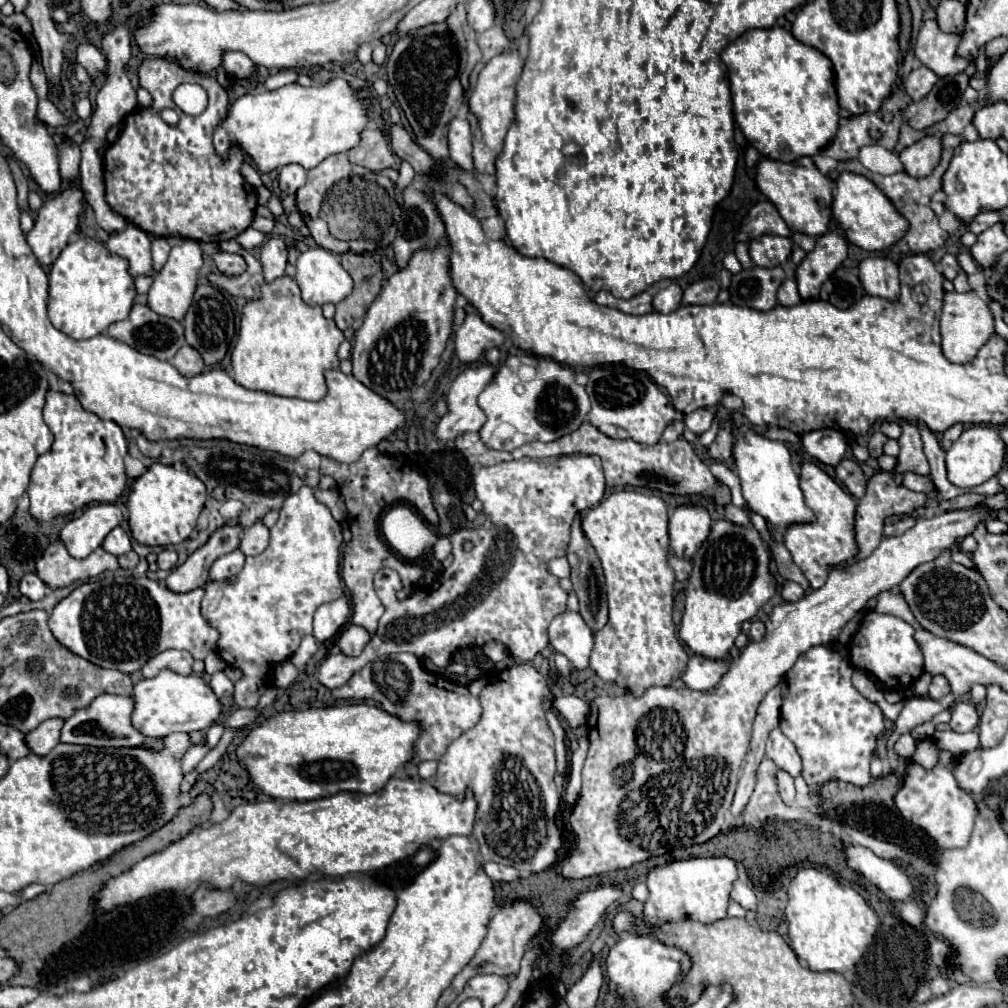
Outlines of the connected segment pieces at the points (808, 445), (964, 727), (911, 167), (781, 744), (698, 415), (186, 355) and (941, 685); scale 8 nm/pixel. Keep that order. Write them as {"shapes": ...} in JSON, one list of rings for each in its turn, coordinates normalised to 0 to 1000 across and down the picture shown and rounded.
{"shapes":[[[[806,427],[796,433],[796,440],[806,454],[821,462],[829,462],[839,448],[837,431],[831,427]]],[[[950,696],[946,700],[946,706],[944,706],[944,714],[940,716],[940,720],[946,724],[946,726],[960,726],[960,724],[968,724],[970,720],[970,706],[966,702],[964,696]]],[[[917,135],[915,139],[907,141],[905,145],[893,151],[893,159],[897,163],[897,171],[909,177],[921,175],[929,163],[933,161],[935,143],[931,135]]],[[[770,722],[760,734],[760,750],[770,756],[770,760],[782,766],[786,772],[796,768],[796,754],[790,746],[790,740]]],[[[694,405],[694,407],[687,409],[687,411],[683,411],[683,413],[679,415],[679,421],[681,421],[683,427],[687,427],[688,431],[694,433],[694,431],[698,431],[698,429],[704,425],[706,417],[708,417],[706,409],[700,407],[700,405]]],[[[181,343],[177,351],[171,355],[171,363],[181,371],[181,373],[194,373],[198,371],[204,363],[198,355],[198,351],[190,343]]],[[[927,671],[925,673],[925,679],[921,683],[921,692],[923,694],[933,694],[937,692],[938,688],[942,688],[942,681],[940,681],[940,675],[937,671]]]]}

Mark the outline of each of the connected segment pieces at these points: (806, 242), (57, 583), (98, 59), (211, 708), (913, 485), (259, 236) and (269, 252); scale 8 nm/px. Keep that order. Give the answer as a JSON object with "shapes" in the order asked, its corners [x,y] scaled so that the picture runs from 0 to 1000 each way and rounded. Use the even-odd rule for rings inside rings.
{"shapes":[[[[784,230],[784,236],[786,236],[794,246],[798,246],[800,250],[804,250],[804,248],[808,246],[808,242],[810,242],[810,238],[808,238],[806,234],[800,234],[800,232],[794,232],[794,230]]],[[[62,538],[50,540],[44,552],[36,560],[40,575],[50,583],[62,583],[75,575],[85,575],[97,571],[99,567],[115,565],[115,563],[117,563],[115,552],[107,550],[103,544],[95,544],[83,556],[75,556],[67,550]]],[[[79,44],[77,46],[77,50],[75,50],[75,62],[79,65],[83,65],[85,71],[91,77],[103,75],[105,73],[105,67],[107,67],[107,62],[105,62],[105,56],[101,54],[101,50],[97,50],[91,44]]],[[[161,665],[153,673],[141,673],[131,687],[133,704],[131,720],[147,732],[163,732],[171,726],[190,726],[204,724],[216,714],[220,698],[208,685],[208,681],[198,671],[179,671],[171,665]]],[[[899,468],[897,470],[897,476],[895,480],[907,488],[921,488],[927,484],[925,476],[923,474],[917,474],[917,472],[911,472],[911,470],[905,470],[905,468]]],[[[244,226],[240,232],[234,234],[234,238],[244,246],[244,248],[250,248],[250,246],[256,246],[260,244],[260,240],[264,238],[264,232],[252,228],[252,226]]],[[[266,236],[262,240],[262,244],[258,246],[258,260],[262,266],[262,278],[264,280],[272,280],[274,276],[282,274],[282,266],[284,266],[284,258],[286,258],[286,248],[280,236]]]]}

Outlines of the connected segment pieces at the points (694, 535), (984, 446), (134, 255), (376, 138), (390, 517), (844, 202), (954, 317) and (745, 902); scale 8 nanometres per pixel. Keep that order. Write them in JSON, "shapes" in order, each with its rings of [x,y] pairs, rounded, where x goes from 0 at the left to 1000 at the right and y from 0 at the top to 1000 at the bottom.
{"shapes":[[[[675,502],[665,512],[665,548],[685,556],[704,530],[706,516],[694,502]]],[[[964,423],[964,425],[956,427],[954,433],[938,448],[940,476],[952,484],[966,484],[970,480],[974,480],[992,468],[994,458],[996,458],[996,448],[998,448],[998,444],[996,444],[996,438],[990,433],[988,425]]],[[[127,224],[121,230],[111,230],[107,234],[105,246],[129,260],[129,272],[141,274],[149,272],[151,256],[149,256],[149,238],[143,228],[137,224]]],[[[363,127],[357,133],[357,143],[345,149],[345,159],[369,171],[377,171],[393,163],[393,155],[387,149],[385,137],[375,127]]],[[[391,502],[378,516],[378,527],[385,541],[401,554],[417,555],[430,545],[435,532],[405,502]]],[[[835,171],[829,179],[829,192],[825,200],[825,212],[837,228],[839,236],[857,248],[875,248],[893,238],[893,232],[901,226],[901,220],[889,212],[889,206],[881,196],[857,175],[847,171]]],[[[940,290],[937,294],[937,306],[933,315],[933,333],[935,333],[935,349],[937,353],[946,361],[958,361],[964,359],[970,351],[970,347],[976,343],[976,339],[986,329],[986,315],[980,306],[980,302],[970,296],[968,290]]],[[[730,873],[728,875],[728,881],[724,885],[724,891],[728,895],[732,895],[740,903],[750,903],[750,889],[748,889],[748,885],[736,873]]]]}

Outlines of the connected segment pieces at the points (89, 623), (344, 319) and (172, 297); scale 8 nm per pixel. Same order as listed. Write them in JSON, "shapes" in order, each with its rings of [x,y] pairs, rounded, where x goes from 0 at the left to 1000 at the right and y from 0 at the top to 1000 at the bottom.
{"shapes":[[[[145,571],[101,573],[97,577],[79,579],[62,593],[50,607],[48,621],[54,633],[75,651],[101,661],[131,669],[151,651],[167,645],[187,645],[190,653],[202,655],[206,647],[216,643],[216,625],[200,611],[198,595],[202,583],[188,587],[171,587],[163,577]]],[[[343,250],[339,252],[339,264],[351,278],[351,290],[341,296],[341,300],[333,302],[331,319],[337,327],[349,323],[353,315],[359,315],[365,304],[379,288],[379,266],[367,252]]],[[[183,238],[183,242],[173,244],[171,250],[169,250],[167,260],[155,272],[155,276],[153,276],[151,284],[149,284],[147,304],[151,308],[155,308],[155,312],[159,312],[159,313],[181,317],[185,308],[187,308],[187,304],[188,304],[188,300],[190,300],[190,294],[192,294],[192,288],[194,288],[194,280],[196,280],[198,264],[200,264],[200,248],[198,248],[194,238]]]]}

